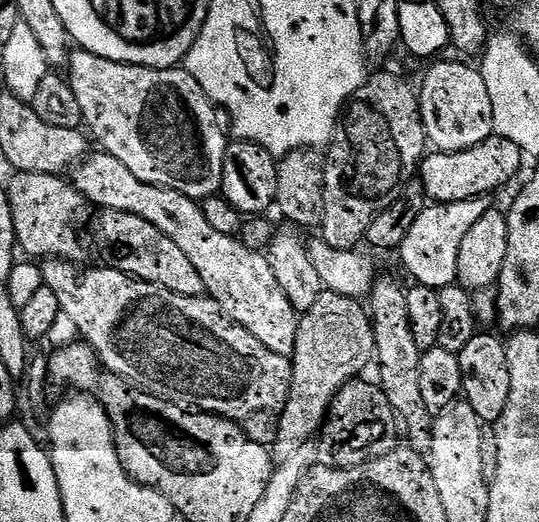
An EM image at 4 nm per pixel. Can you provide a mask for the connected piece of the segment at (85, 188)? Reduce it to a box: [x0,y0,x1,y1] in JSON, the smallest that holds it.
[70,150,300,357]

